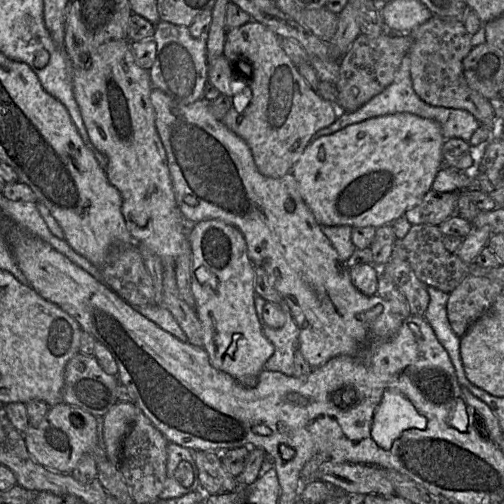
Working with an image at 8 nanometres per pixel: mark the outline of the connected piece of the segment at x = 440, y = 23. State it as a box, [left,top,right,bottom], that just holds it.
[407,16,498,125]

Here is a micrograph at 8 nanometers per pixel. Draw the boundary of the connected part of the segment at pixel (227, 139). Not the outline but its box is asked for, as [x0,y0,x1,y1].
[150,88,405,368]

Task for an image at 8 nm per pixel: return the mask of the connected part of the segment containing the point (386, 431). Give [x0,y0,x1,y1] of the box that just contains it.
[371,389,427,449]

